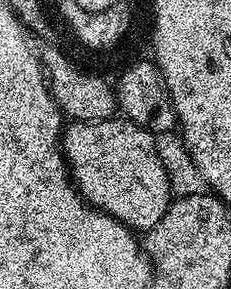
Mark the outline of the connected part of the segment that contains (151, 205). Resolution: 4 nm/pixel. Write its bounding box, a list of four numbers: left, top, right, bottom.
[62,115,172,231]

